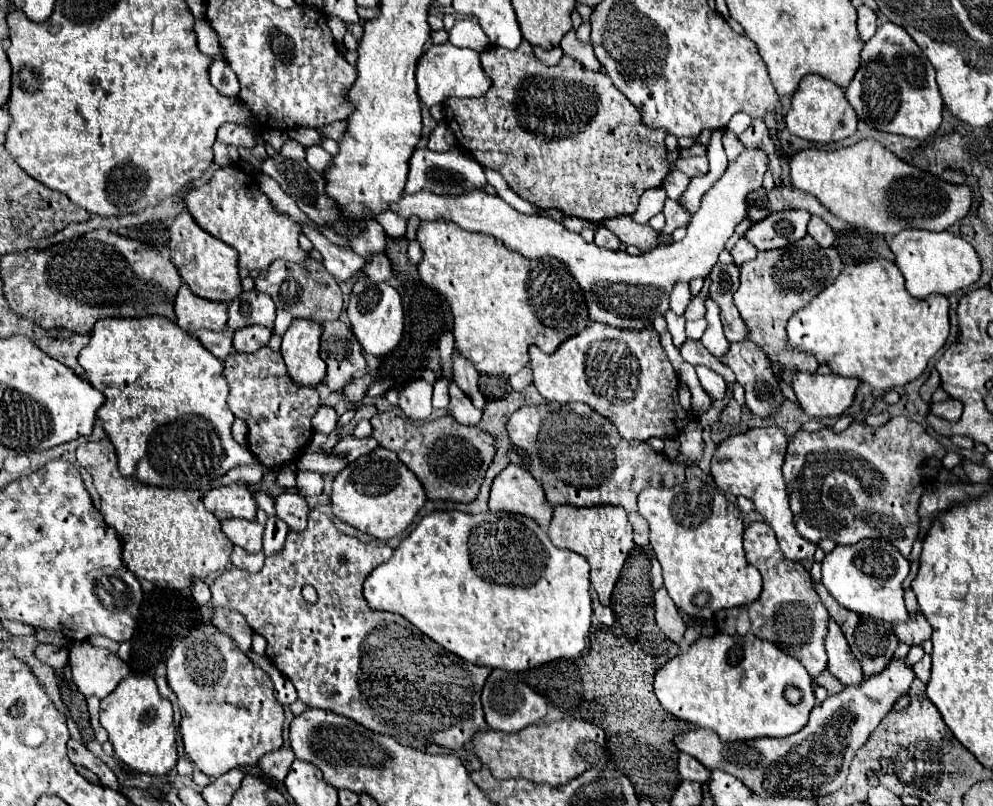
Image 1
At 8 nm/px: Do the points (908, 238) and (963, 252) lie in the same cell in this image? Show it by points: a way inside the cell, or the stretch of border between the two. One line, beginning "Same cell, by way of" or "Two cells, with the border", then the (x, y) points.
Same cell, by way of (937, 239)

